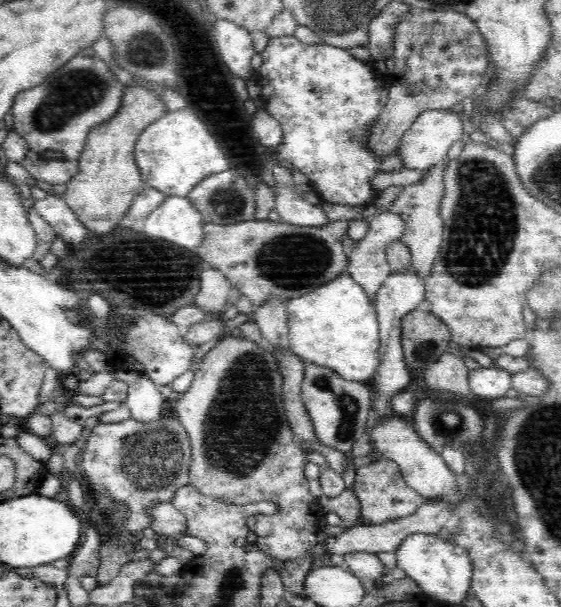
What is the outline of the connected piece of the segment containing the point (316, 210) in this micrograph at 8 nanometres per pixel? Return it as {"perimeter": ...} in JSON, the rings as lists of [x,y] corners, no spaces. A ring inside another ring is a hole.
{"perimeter":[[[273,165],[273,176],[276,181],[273,193],[276,218],[283,218],[287,223],[297,226],[324,227],[330,225],[331,220],[320,205],[307,202],[296,190],[292,173],[281,165]]]}

